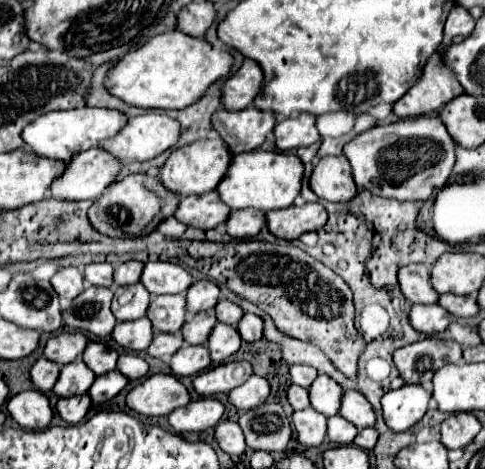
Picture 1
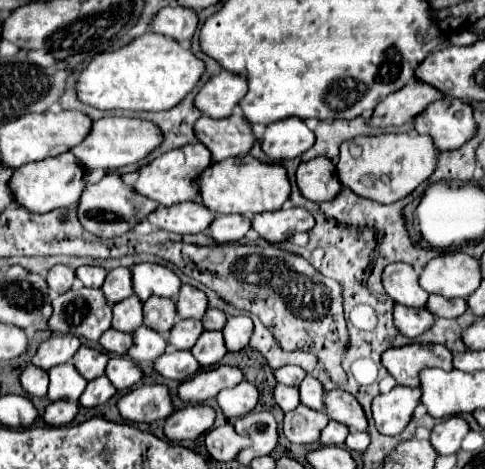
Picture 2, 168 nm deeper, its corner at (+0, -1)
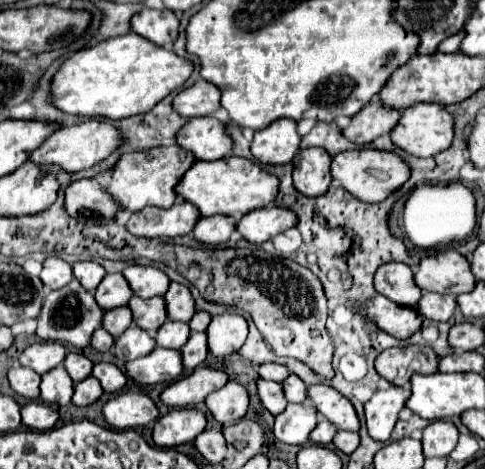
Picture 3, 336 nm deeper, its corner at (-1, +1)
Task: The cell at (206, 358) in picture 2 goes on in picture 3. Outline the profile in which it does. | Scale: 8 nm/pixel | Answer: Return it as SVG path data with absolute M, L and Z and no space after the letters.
M191 334L185 346L181 346L181 360L187 370L197 368L205 358L207 358L207 344L205 344L205 334Z

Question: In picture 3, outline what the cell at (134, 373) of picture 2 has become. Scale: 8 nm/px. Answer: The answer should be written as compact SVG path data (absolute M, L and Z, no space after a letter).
M109 362L95 364L91 374L101 382L101 388L105 392L109 392L109 394L121 390L125 386L125 382L127 382L127 376L115 364L109 364Z

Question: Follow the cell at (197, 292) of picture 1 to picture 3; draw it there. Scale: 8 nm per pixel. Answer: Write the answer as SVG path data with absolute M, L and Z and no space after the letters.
M171 282L169 290L165 292L163 298L165 298L167 318L187 322L189 316L195 314L195 300L193 300L193 296L191 296L187 286L183 286L179 282Z

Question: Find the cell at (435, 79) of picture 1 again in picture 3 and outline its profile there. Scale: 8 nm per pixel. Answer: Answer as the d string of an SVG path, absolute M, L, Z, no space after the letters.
M371 100L371 104L361 108L361 112L351 118L349 126L345 126L341 134L353 144L369 144L377 136L389 134L399 116L401 112L381 112L381 108L377 108L377 104Z

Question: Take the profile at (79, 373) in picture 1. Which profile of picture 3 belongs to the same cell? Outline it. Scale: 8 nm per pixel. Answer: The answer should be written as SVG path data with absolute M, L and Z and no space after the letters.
M63 366L53 368L45 376L41 376L41 400L45 404L59 404L65 406L71 402L73 396L73 382Z

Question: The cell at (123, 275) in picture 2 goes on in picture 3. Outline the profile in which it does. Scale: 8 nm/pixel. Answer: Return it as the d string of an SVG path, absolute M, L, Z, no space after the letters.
M107 274L95 290L95 300L105 310L125 306L131 296L133 292L121 274Z

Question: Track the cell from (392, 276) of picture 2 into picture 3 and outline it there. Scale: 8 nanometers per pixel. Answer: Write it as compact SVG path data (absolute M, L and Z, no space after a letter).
M387 262L377 268L373 286L379 294L387 296L395 304L401 306L415 306L421 298L421 290L413 284L413 272L407 264L401 262Z

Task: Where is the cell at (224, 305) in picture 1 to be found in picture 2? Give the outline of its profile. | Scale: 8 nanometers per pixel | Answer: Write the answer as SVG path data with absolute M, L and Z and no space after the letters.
M208 308L206 314L204 314L204 318L202 318L206 330L222 330L224 324L226 324L226 320L228 320L228 316L220 308Z

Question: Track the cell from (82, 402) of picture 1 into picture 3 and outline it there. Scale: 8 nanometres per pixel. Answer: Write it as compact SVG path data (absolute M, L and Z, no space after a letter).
M31 402L21 408L21 424L25 424L31 430L49 430L57 422L57 412L45 404Z

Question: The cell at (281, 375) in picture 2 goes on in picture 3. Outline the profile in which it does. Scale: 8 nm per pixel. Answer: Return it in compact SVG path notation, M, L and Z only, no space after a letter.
M261 364L259 368L257 368L257 374L261 376L261 378L265 378L265 380L275 380L275 382L279 382L279 380L285 380L285 376L289 374L289 370L285 368L285 366L281 366L281 364Z

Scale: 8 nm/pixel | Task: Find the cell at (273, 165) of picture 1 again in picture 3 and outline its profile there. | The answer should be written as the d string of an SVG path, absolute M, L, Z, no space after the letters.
M225 156L213 162L197 160L177 182L175 192L183 200L197 206L201 216L211 216L211 214L239 216L271 204L277 196L277 178L249 158Z

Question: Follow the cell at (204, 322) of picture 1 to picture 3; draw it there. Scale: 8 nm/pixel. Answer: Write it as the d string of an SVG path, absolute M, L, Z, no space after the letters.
M165 320L165 324L155 334L155 344L161 348L179 350L185 344L185 340L189 340L189 336L191 336L191 332L185 322Z

